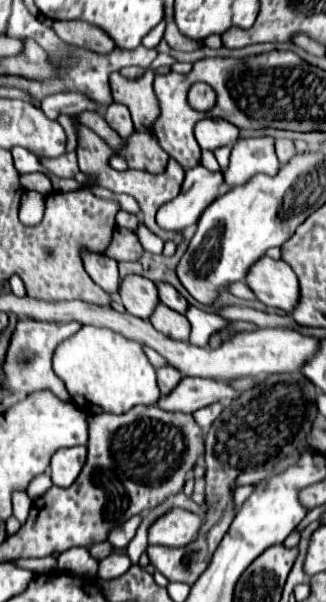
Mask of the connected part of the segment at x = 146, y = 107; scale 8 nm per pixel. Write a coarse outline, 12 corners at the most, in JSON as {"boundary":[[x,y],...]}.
{"boundary":[[151,69],[135,81],[111,75],[113,101],[127,105],[135,131],[161,115]]}

